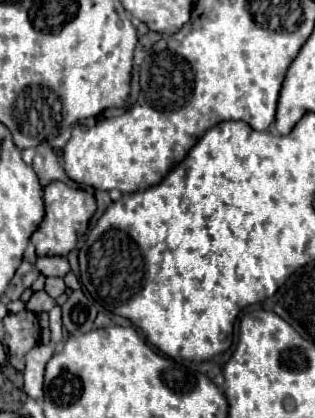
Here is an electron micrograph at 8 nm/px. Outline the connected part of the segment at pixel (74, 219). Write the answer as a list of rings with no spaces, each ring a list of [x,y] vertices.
[[[51,182],[45,186],[45,216],[31,236],[37,256],[67,256],[75,244],[77,236],[85,234],[91,216],[95,214],[95,196],[83,188],[71,188],[63,182]]]

